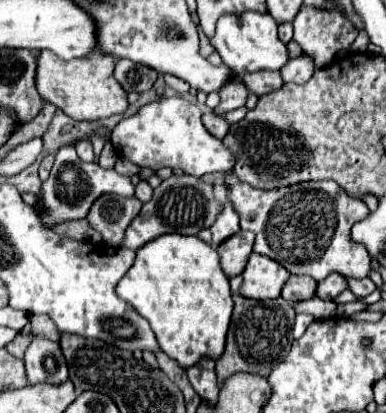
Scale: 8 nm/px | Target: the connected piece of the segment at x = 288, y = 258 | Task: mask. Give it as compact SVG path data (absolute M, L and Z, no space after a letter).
M232 171L224 179L230 183L230 197L234 199L234 207L240 213L240 227L248 229L256 235L254 241L254 251L260 255L266 255L280 265L284 265L292 275L310 275L314 281L326 279L330 273L342 273L348 279L350 277L366 277L370 273L370 253L364 245L358 245L352 241L350 229L354 223L366 219L370 215L370 209L366 203L358 197L350 197L338 183L334 181L308 181L308 183L298 183L290 187L280 187L272 191L262 191L254 189L246 183L238 183L234 179Z

